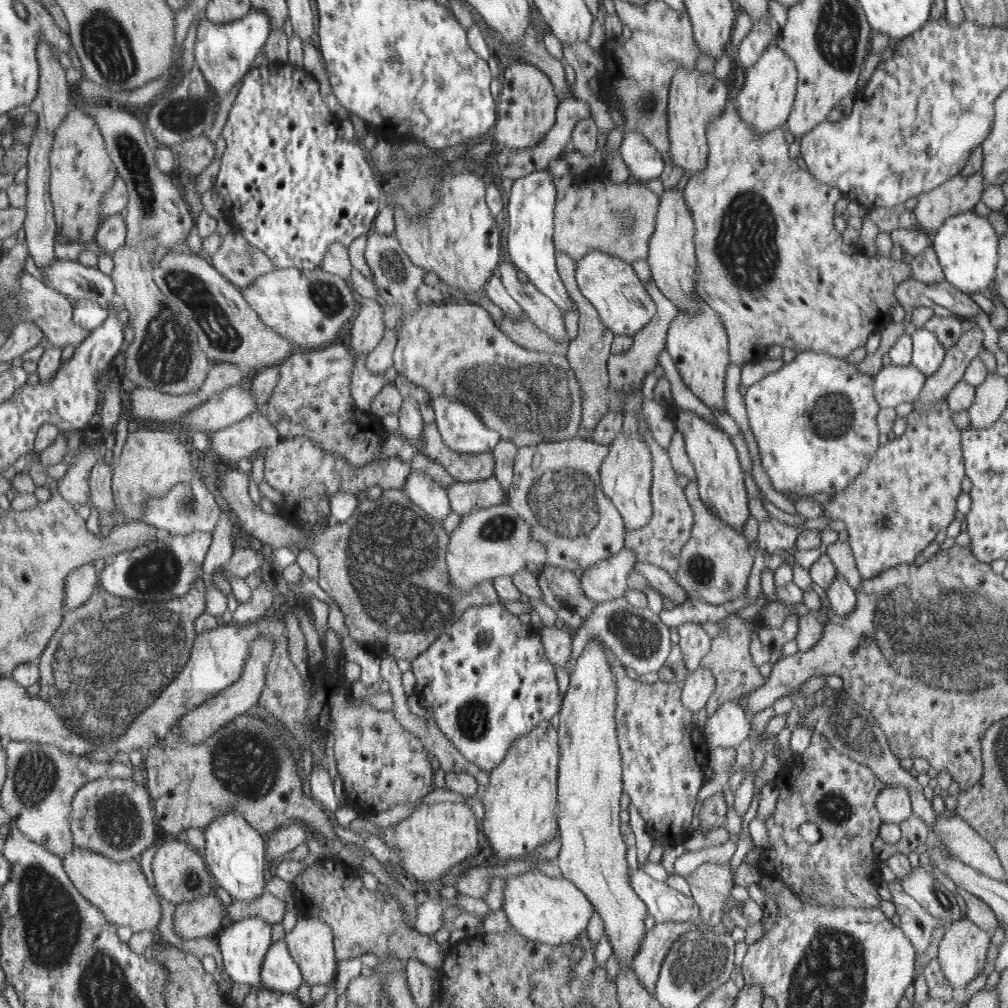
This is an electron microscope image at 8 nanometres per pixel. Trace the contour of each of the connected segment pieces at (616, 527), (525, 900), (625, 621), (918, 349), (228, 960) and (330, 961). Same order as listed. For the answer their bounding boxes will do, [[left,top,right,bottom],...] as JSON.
[[505,437,625,569],[502,870,594,946],[565,597,670,677],[911,326,945,377],[216,916,272,988],[283,914,336,987]]

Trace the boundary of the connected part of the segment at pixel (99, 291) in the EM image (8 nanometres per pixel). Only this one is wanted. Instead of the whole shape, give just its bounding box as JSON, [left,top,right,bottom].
[42,259,117,305]

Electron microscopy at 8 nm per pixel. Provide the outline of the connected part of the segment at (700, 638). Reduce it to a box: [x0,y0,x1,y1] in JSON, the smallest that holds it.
[677,622,711,673]

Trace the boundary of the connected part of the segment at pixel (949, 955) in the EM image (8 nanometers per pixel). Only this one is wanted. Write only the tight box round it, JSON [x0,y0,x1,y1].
[937,918,991,988]

